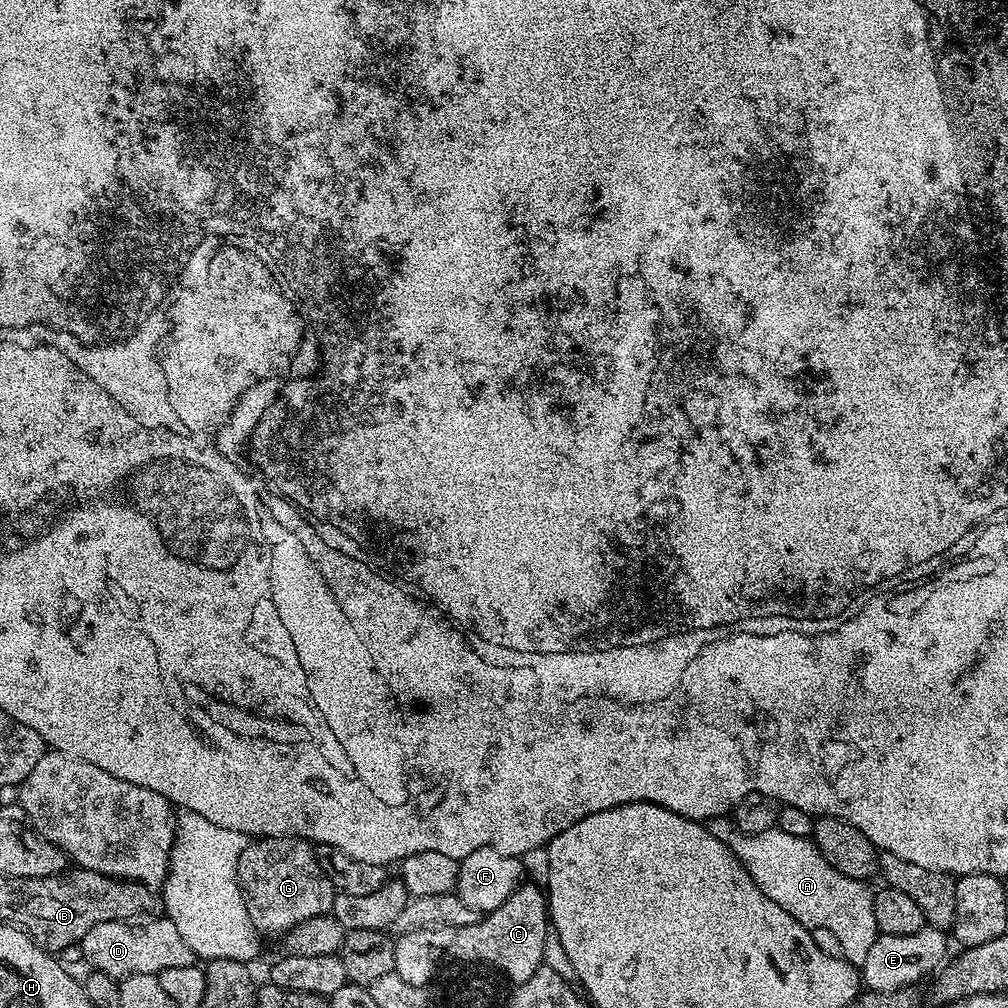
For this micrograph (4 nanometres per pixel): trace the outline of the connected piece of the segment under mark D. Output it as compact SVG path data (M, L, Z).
M160 914L141 919L139 922L132 920L98 922L98 926L91 928L81 938L79 946L84 951L85 961L93 969L115 978L123 978L130 974L159 974L162 970L170 970L170 966L190 966L197 963L198 960L197 956L190 950L190 946L186 946L182 934L178 934L178 926L174 926L174 922L170 922Z

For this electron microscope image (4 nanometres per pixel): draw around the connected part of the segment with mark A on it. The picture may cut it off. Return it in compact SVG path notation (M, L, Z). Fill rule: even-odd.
M727 815L714 817L713 820L707 821L706 826L710 830L710 834L714 834L714 838L718 838L718 842L726 845L736 855L738 862L742 862L742 866L750 874L750 878L754 878L758 890L762 890L762 894L766 894L766 898L770 898L770 902L778 902L778 906L782 906L782 910L786 910L786 914L790 914L790 918L794 918L809 930L818 926L822 926L825 930L831 930L842 942L843 959L857 966L864 965L866 954L870 954L870 946L874 946L878 935L874 920L874 902L872 901L874 892L873 889L868 889L869 885L865 881L846 878L846 874L838 874L838 870L834 870L834 866L830 866L830 862L826 862L826 858L822 858L815 843L809 838L786 834L777 827L762 830L762 834L751 836L743 832Z

